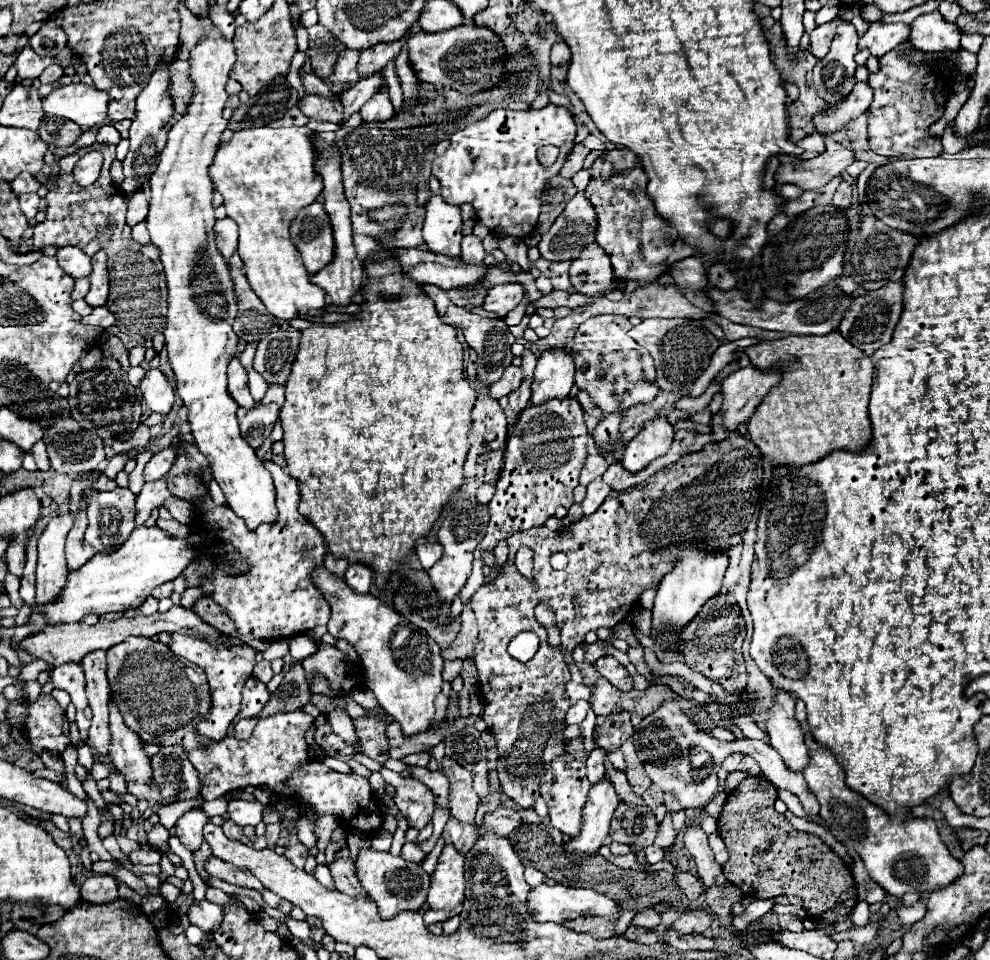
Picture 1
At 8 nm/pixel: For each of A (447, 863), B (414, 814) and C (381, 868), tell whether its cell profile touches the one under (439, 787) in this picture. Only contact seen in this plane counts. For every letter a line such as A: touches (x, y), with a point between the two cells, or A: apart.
A: apart
B: touches (425, 785)
C: apart

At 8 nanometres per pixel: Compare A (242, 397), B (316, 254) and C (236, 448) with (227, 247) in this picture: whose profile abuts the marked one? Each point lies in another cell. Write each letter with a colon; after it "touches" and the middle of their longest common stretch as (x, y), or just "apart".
A: apart
B: apart
C: touches (215, 242)

